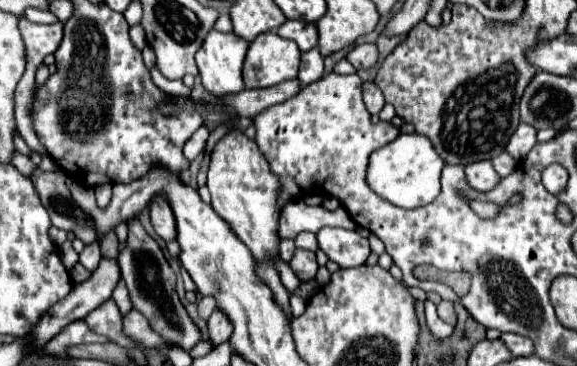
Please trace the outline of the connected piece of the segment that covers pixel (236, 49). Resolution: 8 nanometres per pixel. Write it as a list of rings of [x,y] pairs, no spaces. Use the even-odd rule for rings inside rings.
[[[211,30],[195,54],[199,76],[203,80],[203,86],[215,94],[233,94],[237,90],[243,90],[243,78],[241,68],[247,54],[249,42],[239,38],[235,32],[217,32]]]

